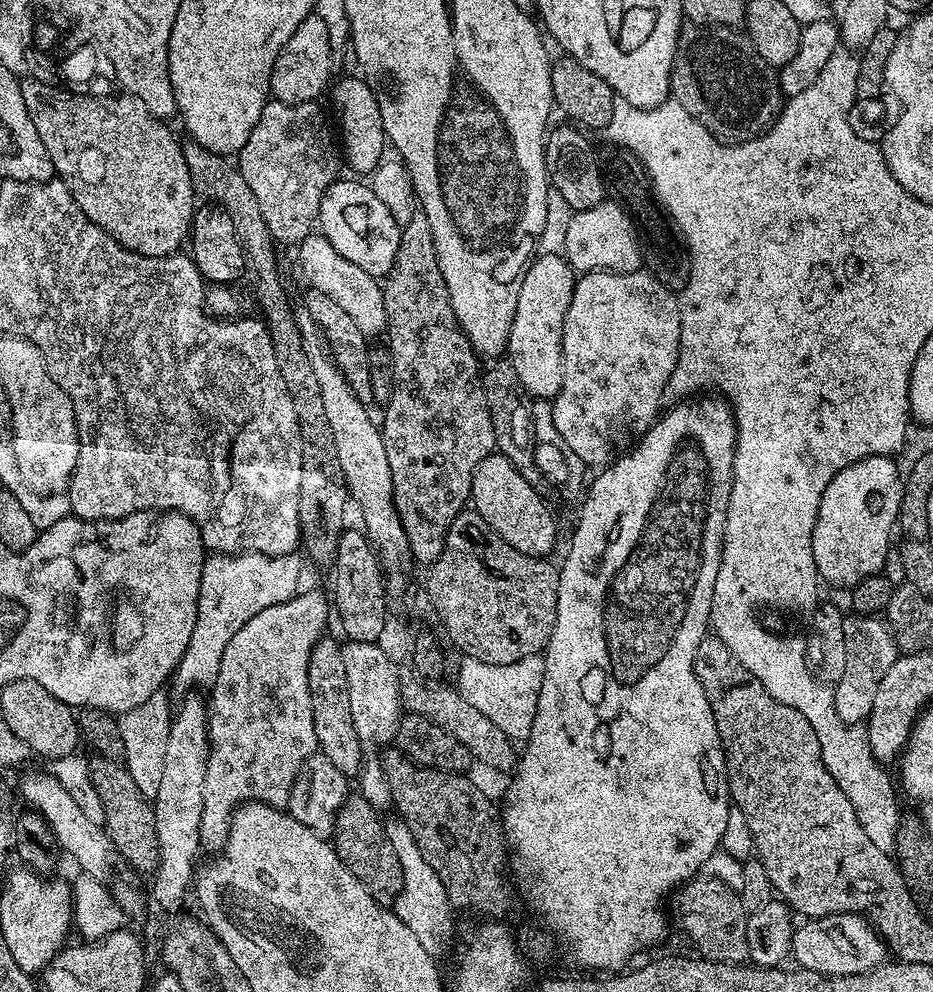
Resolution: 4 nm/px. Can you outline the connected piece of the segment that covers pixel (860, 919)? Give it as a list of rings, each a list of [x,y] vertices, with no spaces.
[[[839,912],[833,916],[808,918],[792,934],[791,959],[797,965],[823,976],[853,976],[878,968],[886,960],[886,945],[879,932],[863,916]]]

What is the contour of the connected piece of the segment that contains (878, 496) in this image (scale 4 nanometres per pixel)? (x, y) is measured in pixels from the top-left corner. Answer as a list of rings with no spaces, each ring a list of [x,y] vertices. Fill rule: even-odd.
[[[865,456],[864,459],[854,462],[850,466],[846,466],[840,471],[840,475],[833,478],[831,482],[825,484],[824,491],[820,493],[820,505],[818,506],[818,514],[812,520],[812,553],[814,554],[814,566],[816,567],[817,577],[821,581],[824,580],[828,584],[833,584],[836,588],[845,588],[851,590],[856,587],[858,582],[862,582],[871,576],[879,576],[885,571],[884,563],[888,560],[888,543],[892,540],[892,528],[897,527],[900,519],[900,503],[902,502],[902,494],[904,493],[904,482],[902,472],[896,469],[895,459],[892,456]]]

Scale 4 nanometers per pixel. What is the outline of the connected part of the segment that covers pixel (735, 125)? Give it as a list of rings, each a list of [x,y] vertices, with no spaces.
[[[685,23],[680,30],[680,41],[676,47],[676,57],[672,63],[672,91],[670,93],[671,99],[686,110],[686,114],[693,116],[702,127],[708,129],[717,140],[721,142],[731,142],[734,144],[742,144],[745,140],[755,140],[757,136],[768,131],[772,127],[782,111],[782,93],[778,83],[777,69],[773,68],[763,60],[754,50],[752,41],[748,39],[743,31],[736,28],[718,28],[715,26],[705,26],[703,24]]]

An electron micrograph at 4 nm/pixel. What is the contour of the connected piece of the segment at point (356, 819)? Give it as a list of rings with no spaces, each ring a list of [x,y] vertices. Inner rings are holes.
[[[359,794],[349,795],[336,815],[334,829],[334,847],[344,868],[370,890],[376,901],[385,906],[395,905],[398,894],[404,889],[402,866],[398,854],[384,829],[385,823],[380,820],[377,809]]]

